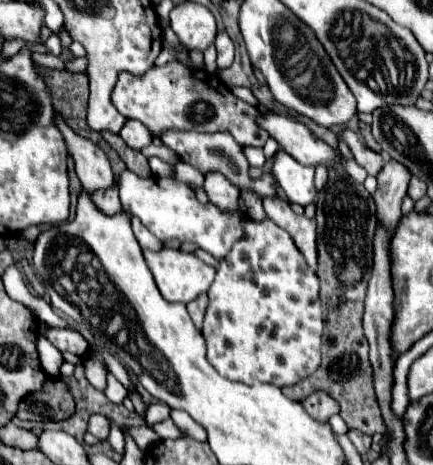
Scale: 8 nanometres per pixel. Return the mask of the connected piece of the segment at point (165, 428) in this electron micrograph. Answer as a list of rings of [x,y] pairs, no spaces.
[[[163,420],[157,422],[155,426],[151,426],[153,432],[157,432],[161,438],[181,438],[183,432],[179,432],[179,428],[173,424],[173,420]]]

